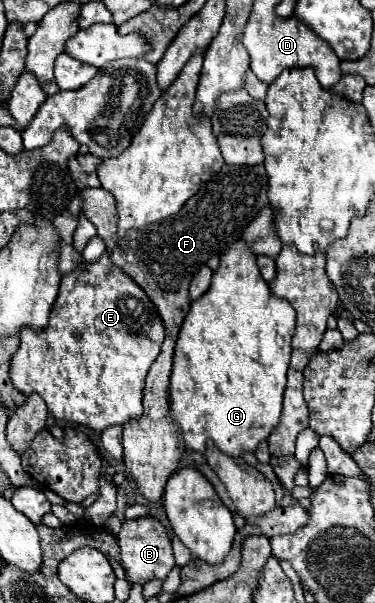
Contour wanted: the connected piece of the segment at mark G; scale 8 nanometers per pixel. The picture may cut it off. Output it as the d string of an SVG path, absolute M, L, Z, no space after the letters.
M228 252L228 256L222 256L220 266L212 276L212 288L200 300L192 302L174 348L168 404L170 420L178 428L186 450L204 454L206 440L212 438L214 446L220 446L224 454L240 458L246 452L254 452L260 442L268 440L280 422L294 324L294 308L286 300L272 296L270 286L260 276L252 252Z

